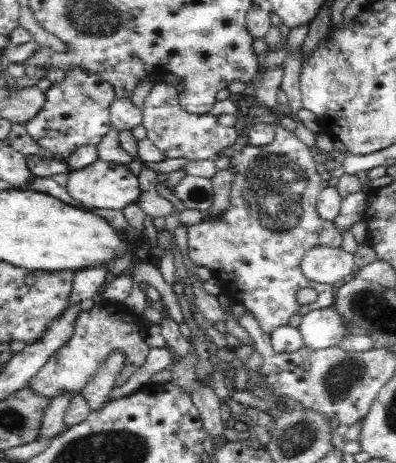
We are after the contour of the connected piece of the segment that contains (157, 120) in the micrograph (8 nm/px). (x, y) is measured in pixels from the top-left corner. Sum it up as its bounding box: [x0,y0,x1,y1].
[141,79,236,161]

